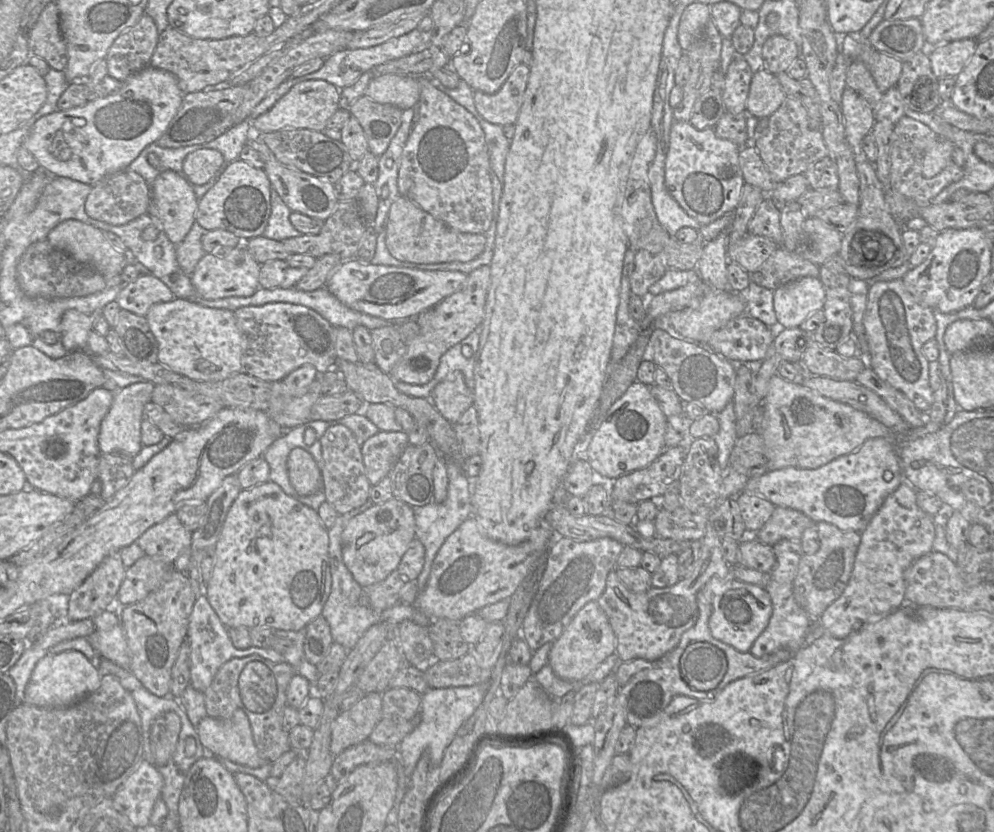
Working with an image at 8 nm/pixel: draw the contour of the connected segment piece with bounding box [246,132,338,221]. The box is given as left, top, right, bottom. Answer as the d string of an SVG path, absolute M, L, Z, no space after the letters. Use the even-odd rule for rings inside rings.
M253 132L246 145L259 153L264 162L263 170L271 183L271 187L275 189L291 212L297 212L322 221L331 215L338 202L333 184L280 163L271 150L261 141L259 134Z

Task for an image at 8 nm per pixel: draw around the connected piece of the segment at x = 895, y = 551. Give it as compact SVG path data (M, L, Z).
M903 481L883 502L872 517L866 528L860 533L853 571L846 588L839 598L832 602L820 616L818 627L822 633L837 639L843 639L861 630L867 624L873 623L905 604L905 579L907 568L918 558L933 551L935 538L934 518L925 513L917 504L918 491L908 482Z

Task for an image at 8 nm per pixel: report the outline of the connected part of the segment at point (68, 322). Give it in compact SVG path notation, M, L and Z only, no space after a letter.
M67 310L61 319L61 343L69 351L87 350L87 338L92 329L92 324L99 316L101 311L95 311L93 314L80 313L76 310Z

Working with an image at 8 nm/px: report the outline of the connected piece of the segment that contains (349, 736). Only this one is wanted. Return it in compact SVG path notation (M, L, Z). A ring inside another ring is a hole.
M365 694L349 709L339 713L331 726L330 750L334 756L369 738L383 717L381 694Z

